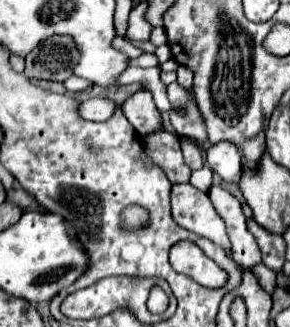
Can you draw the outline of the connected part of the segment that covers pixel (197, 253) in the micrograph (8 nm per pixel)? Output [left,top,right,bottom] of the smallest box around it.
[171,242,227,288]

